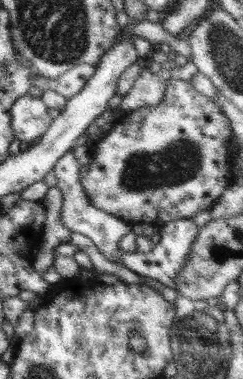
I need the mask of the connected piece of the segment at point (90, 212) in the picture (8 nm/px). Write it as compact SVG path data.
M71 150L67 151L52 169L55 172L57 178L57 187L60 188L63 196L63 205L61 207L61 224L65 228L69 228L72 232L80 232L91 238L95 243L95 246L99 249L99 252L111 262L120 263L118 260L119 240L132 230L132 225L122 220L119 220L113 215L100 211L99 208L95 208L91 201L84 193L83 187L80 184L79 174L81 165L77 163L77 159Z

